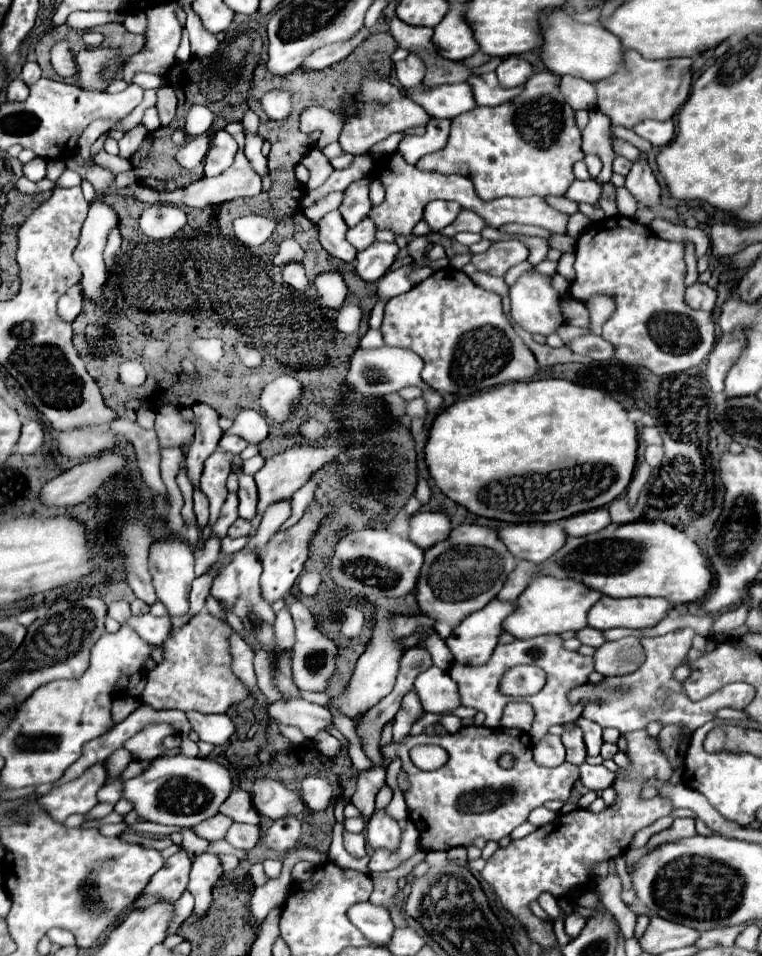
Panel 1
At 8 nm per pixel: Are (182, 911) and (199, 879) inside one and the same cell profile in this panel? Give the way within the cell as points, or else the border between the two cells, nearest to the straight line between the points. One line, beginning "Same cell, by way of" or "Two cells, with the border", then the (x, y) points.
Two cells, with the border (187, 891), (190, 892), (190, 894), (195, 898), (194, 913)

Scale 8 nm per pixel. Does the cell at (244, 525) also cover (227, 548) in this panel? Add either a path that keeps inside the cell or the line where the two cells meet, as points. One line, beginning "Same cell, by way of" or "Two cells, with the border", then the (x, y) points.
Two cells, with the border (227, 535), (234, 538), (239, 538), (251, 534)

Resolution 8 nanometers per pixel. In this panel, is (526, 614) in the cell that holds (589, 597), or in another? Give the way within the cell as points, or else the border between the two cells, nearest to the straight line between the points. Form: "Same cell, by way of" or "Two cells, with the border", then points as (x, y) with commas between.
Same cell, by way of (574, 597)

